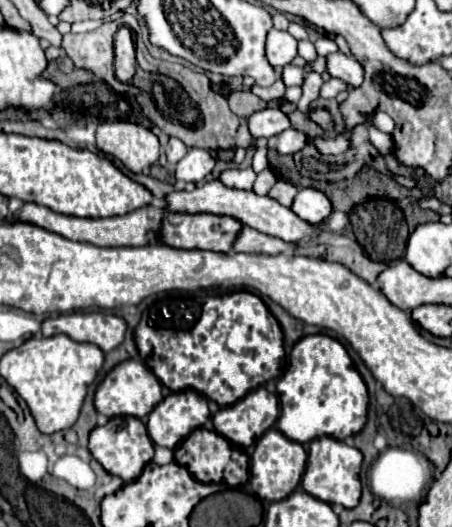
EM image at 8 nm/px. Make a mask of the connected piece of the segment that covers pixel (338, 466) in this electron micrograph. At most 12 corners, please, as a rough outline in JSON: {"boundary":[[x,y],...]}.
{"boundary":[[334,437],[308,445],[300,487],[356,507],[362,453]]}

